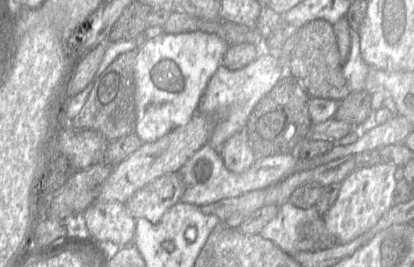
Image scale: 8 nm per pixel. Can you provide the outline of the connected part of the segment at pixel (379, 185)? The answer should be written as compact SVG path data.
M392 164L360 168L341 183L337 200L323 215L325 231L333 242L344 244L353 241L374 227L380 218L396 204L396 169L397 167Z

